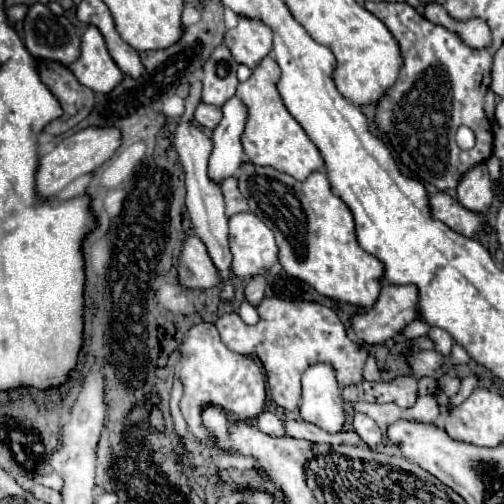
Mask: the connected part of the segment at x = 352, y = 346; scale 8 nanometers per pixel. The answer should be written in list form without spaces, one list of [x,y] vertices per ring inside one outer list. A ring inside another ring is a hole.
[[[264,297],[256,309],[260,315],[256,325],[246,325],[238,313],[228,313],[218,319],[216,329],[228,349],[244,355],[256,355],[262,361],[270,395],[278,407],[286,411],[294,411],[298,407],[300,377],[316,363],[332,365],[342,389],[364,381],[362,369],[366,363],[366,347],[348,339],[346,327],[332,309],[312,301],[282,301],[268,297]]]

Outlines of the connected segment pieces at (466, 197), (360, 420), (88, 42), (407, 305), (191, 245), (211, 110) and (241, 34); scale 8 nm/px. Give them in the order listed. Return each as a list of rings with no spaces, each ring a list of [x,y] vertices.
[[[486,163],[472,167],[458,185],[458,201],[462,207],[484,215],[494,199],[492,181],[486,171]]]
[[[356,413],[354,415],[354,431],[358,433],[358,437],[362,439],[364,445],[368,447],[376,447],[380,441],[382,441],[382,431],[380,427],[364,413]]]
[[[88,25],[80,39],[80,55],[68,65],[78,83],[90,87],[96,93],[112,91],[122,81],[122,71],[112,61],[104,37],[98,27]]]
[[[384,283],[382,291],[376,299],[376,303],[366,309],[364,313],[356,313],[350,317],[352,323],[352,331],[356,333],[356,337],[368,345],[380,345],[392,337],[396,337],[410,321],[414,321],[418,317],[418,289],[410,287],[410,285],[390,285]]]
[[[186,235],[182,239],[182,251],[178,255],[178,285],[182,289],[210,289],[218,285],[218,273],[210,263],[204,243],[196,235]]]
[[[198,103],[196,113],[194,113],[196,123],[200,123],[202,127],[208,127],[208,129],[214,129],[214,123],[218,123],[218,119],[222,119],[220,107],[214,107],[208,103]]]
[[[238,17],[238,25],[226,31],[224,43],[238,63],[254,69],[272,49],[272,31],[262,21]]]

